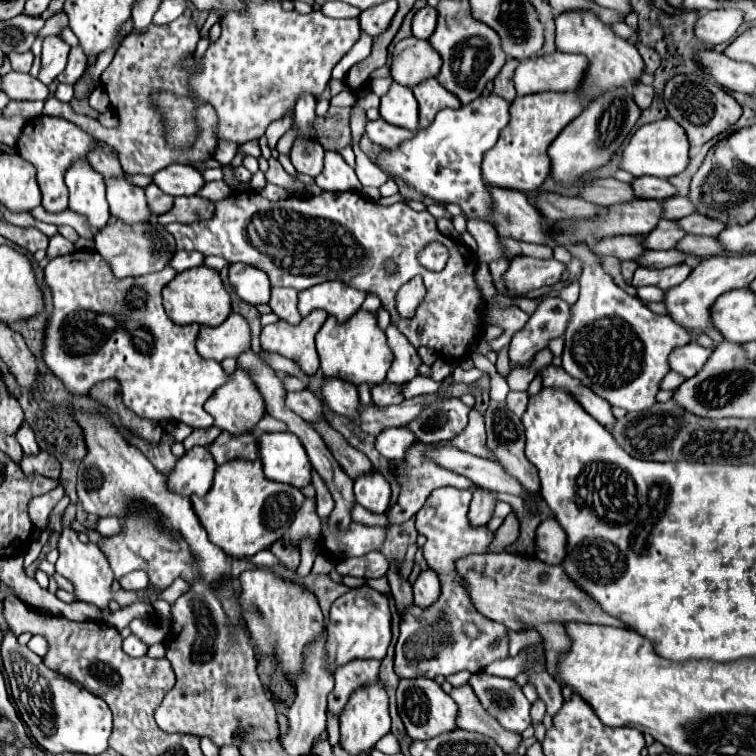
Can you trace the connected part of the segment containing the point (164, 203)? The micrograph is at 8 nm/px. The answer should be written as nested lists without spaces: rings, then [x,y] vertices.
[[[148,185],[148,207],[154,215],[160,215],[160,213],[166,213],[170,207],[172,207],[172,197],[162,193],[156,185]]]

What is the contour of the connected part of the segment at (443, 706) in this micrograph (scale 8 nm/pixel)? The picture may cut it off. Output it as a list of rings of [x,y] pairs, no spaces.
[[[418,677],[418,679],[400,679],[398,691],[396,691],[396,699],[398,699],[398,713],[400,713],[402,723],[404,723],[408,735],[412,739],[424,741],[424,739],[432,739],[436,735],[442,735],[442,733],[458,729],[456,727],[458,705],[432,679],[424,679],[424,677]]]

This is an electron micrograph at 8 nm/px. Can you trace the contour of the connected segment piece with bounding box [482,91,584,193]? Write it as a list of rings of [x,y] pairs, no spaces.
[[[534,93],[516,97],[510,105],[510,123],[502,129],[498,143],[484,155],[482,177],[490,187],[514,189],[522,193],[536,191],[550,173],[548,145],[558,133],[584,111],[576,93]]]

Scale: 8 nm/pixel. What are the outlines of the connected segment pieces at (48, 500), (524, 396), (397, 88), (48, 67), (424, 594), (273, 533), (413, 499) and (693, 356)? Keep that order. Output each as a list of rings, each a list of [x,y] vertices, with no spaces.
[[[56,487],[52,491],[48,491],[46,495],[42,497],[36,497],[30,501],[30,519],[32,523],[38,527],[38,529],[46,529],[48,527],[48,521],[50,521],[50,515],[54,511],[54,507],[58,505],[58,501],[64,497],[64,489],[62,487]]]
[[[510,391],[508,397],[506,397],[506,405],[508,405],[508,409],[510,409],[514,415],[522,417],[522,415],[524,415],[524,409],[526,409],[526,405],[528,405],[528,393]]]
[[[392,81],[390,91],[382,97],[380,115],[390,125],[404,127],[408,131],[416,131],[418,129],[418,109],[416,109],[416,99],[412,95],[412,89]]]
[[[46,37],[42,43],[42,69],[38,73],[38,79],[44,85],[50,85],[62,71],[66,65],[66,57],[70,53],[70,45],[60,37]]]
[[[426,569],[420,573],[420,577],[414,583],[414,603],[422,609],[430,607],[440,597],[440,579],[436,571]]]
[[[236,459],[216,469],[214,485],[204,497],[192,495],[190,499],[202,527],[208,533],[208,539],[214,545],[232,557],[252,557],[258,551],[268,549],[274,541],[282,539],[306,497],[292,485],[266,479],[260,459]]]
[[[416,443],[408,453],[406,453],[406,461],[404,463],[394,463],[396,469],[396,477],[398,477],[398,483],[400,483],[400,497],[396,501],[396,505],[388,511],[388,517],[390,517],[390,523],[392,525],[400,525],[404,521],[408,521],[410,517],[414,517],[422,507],[424,507],[424,501],[430,497],[430,493],[438,487],[456,487],[456,489],[470,489],[472,487],[472,481],[466,479],[466,477],[460,477],[458,473],[452,473],[448,469],[442,469],[438,467],[436,463],[432,461],[426,461],[424,459],[424,443]]]
[[[690,341],[688,345],[676,347],[668,355],[668,365],[672,371],[682,375],[684,379],[690,379],[704,367],[710,353],[712,353],[712,349],[704,349],[696,341]]]

